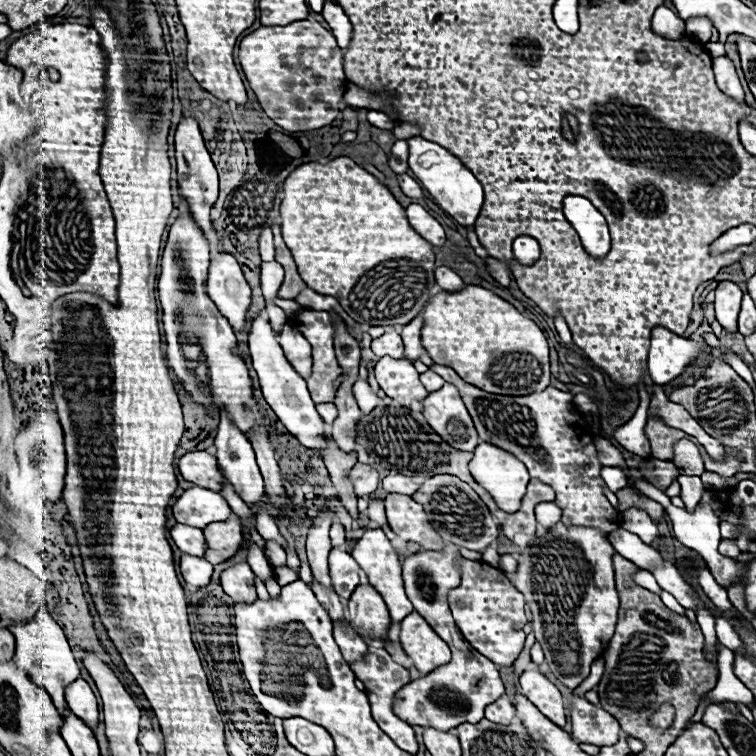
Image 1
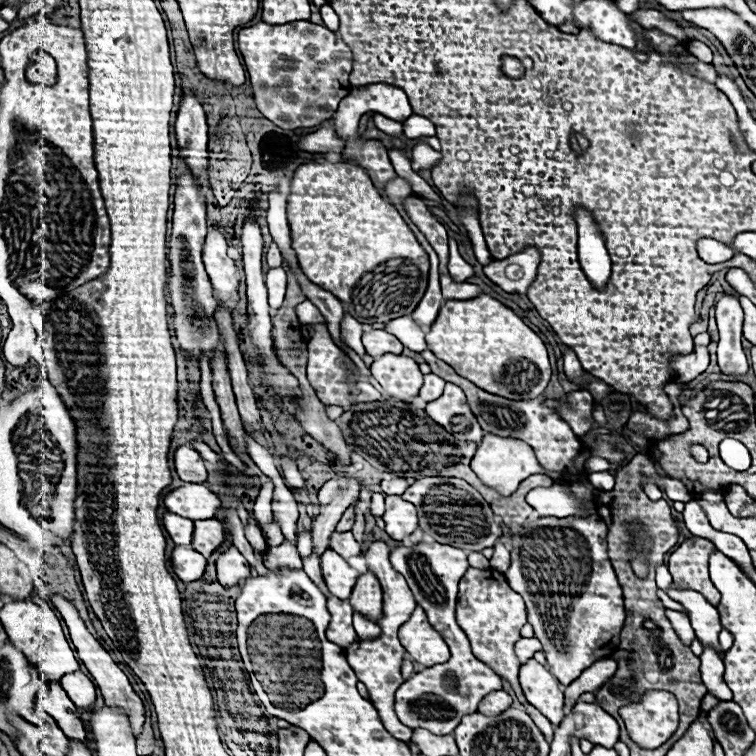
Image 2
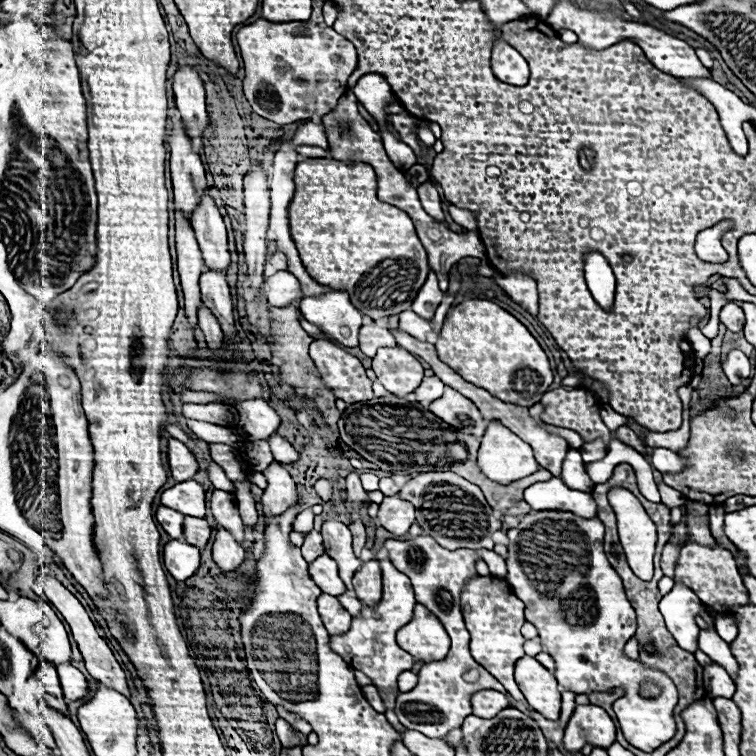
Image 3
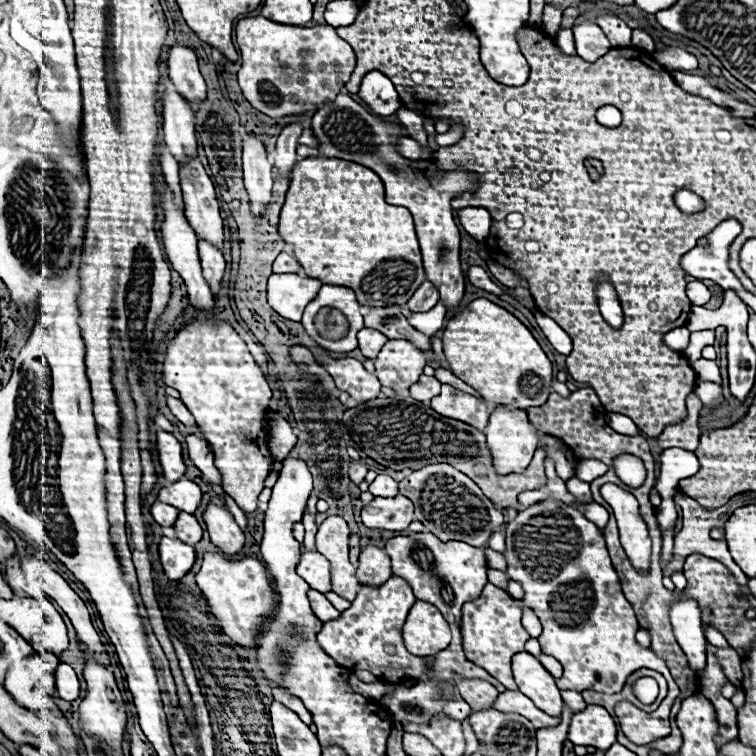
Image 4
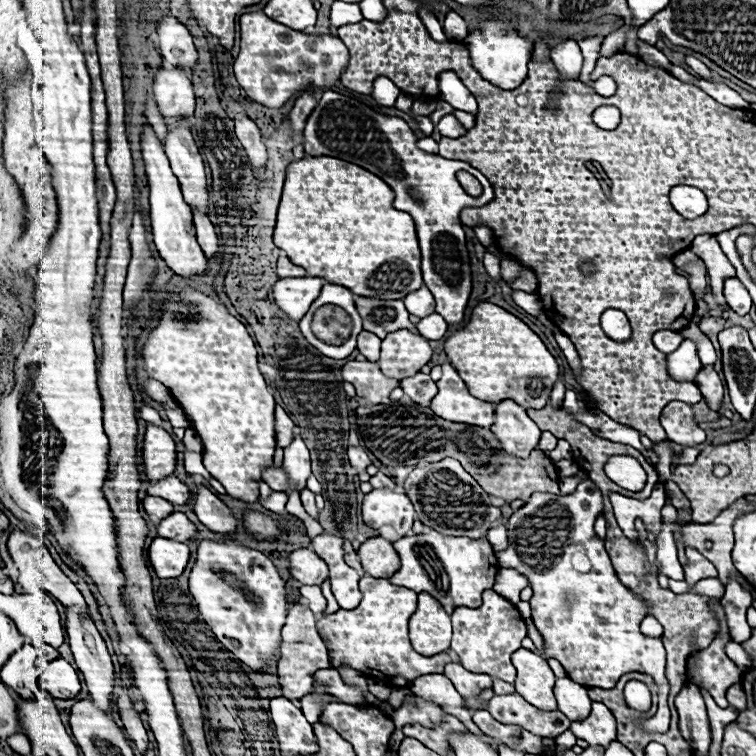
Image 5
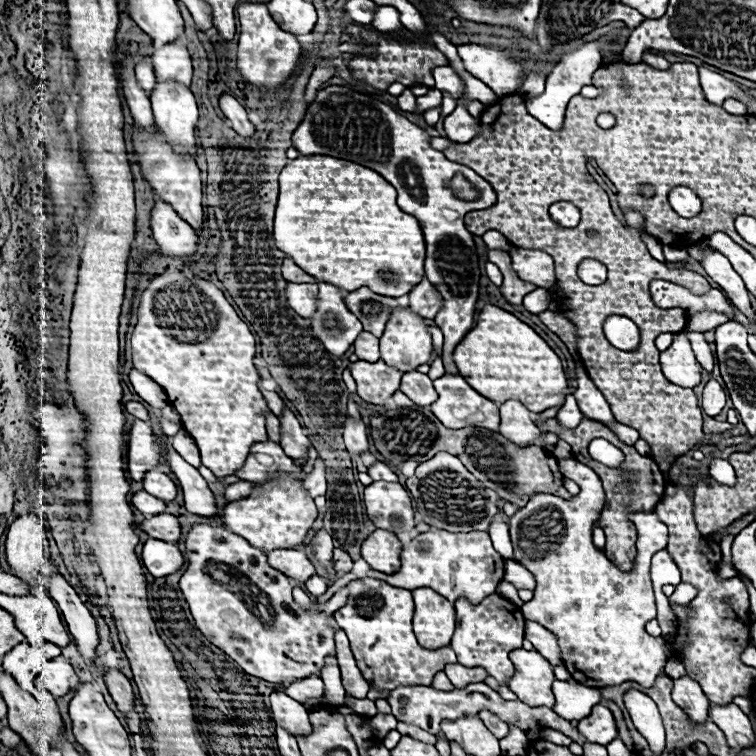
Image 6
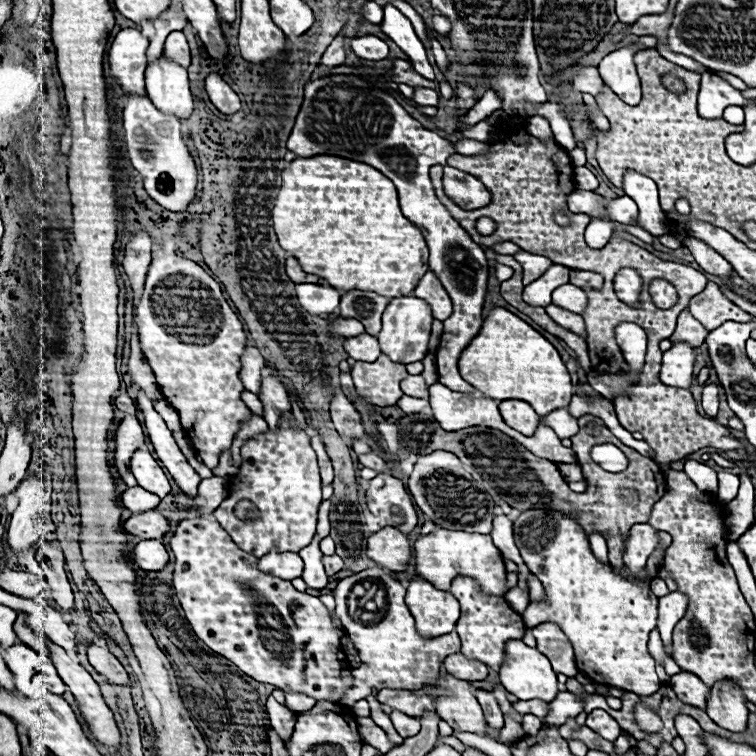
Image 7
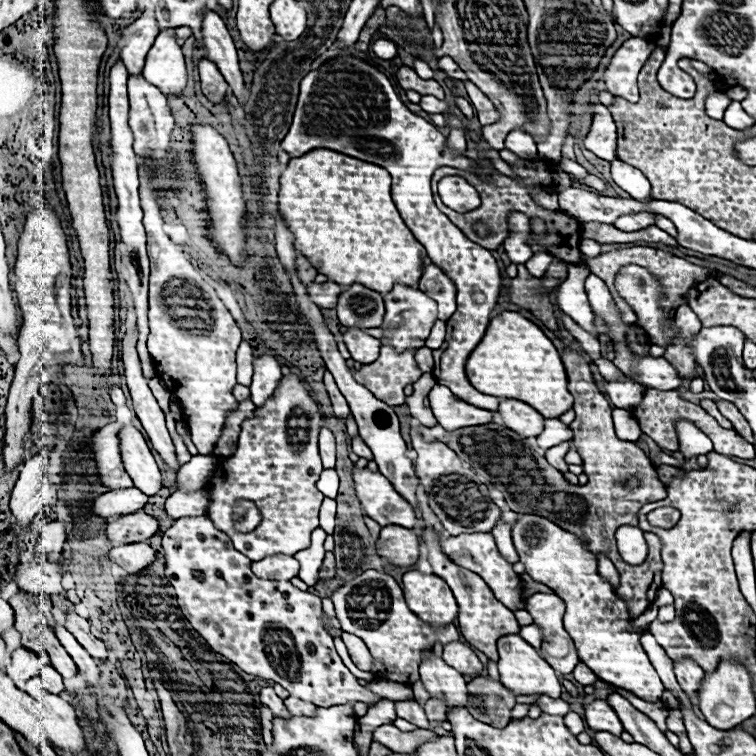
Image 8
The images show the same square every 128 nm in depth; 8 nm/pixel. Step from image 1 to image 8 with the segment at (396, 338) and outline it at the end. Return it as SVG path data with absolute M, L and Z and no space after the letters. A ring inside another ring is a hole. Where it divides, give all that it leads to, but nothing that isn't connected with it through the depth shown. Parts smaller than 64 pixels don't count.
M346 330L344 332L344 342L346 342L346 348L348 348L350 356L360 364L370 364L378 358L380 340L362 332L362 330Z

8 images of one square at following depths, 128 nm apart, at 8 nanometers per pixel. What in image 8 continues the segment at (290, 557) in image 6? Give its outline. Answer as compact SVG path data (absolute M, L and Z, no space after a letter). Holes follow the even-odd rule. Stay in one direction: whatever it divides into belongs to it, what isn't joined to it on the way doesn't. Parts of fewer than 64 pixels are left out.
M284 554L266 556L258 562L252 562L252 572L266 580L290 580L298 574L298 560Z

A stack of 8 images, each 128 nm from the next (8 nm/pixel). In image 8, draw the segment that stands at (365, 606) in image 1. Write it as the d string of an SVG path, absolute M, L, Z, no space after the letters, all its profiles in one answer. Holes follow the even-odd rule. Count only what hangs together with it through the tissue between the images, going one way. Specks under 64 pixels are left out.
M396 524L384 526L376 542L378 554L394 566L412 566L420 558L420 538L410 528Z

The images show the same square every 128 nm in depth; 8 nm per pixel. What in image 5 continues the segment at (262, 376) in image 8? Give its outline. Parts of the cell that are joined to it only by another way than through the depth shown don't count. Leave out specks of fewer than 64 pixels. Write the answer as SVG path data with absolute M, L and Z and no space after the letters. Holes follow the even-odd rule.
M294 436L290 446L284 448L284 468L286 472L290 472L292 484L296 484L298 490L302 490L312 470L310 470L310 452L300 436Z

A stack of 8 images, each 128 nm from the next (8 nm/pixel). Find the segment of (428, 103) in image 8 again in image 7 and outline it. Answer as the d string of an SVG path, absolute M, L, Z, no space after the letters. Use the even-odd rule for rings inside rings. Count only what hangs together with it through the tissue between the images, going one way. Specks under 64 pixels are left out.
M430 88L414 90L414 101L418 106L438 106L439 94Z

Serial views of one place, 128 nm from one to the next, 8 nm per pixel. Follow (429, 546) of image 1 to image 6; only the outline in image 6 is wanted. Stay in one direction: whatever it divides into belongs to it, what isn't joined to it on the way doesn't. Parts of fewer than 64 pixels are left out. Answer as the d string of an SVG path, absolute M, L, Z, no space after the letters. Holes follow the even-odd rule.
M376 480L364 490L366 512L376 528L390 528L390 532L408 532L416 526L412 500L402 484Z

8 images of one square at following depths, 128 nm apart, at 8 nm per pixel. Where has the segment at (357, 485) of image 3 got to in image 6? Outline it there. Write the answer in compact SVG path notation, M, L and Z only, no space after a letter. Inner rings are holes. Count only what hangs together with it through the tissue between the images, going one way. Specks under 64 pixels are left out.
M346 414L346 420L344 420L344 442L346 442L346 450L358 458L362 452L368 450L368 428L364 424L364 420L352 420L348 414Z

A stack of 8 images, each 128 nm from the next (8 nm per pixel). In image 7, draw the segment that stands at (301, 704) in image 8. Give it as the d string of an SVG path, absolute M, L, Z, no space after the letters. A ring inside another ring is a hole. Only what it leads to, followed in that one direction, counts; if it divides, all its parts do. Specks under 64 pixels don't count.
M286 694L286 706L292 710L292 712L306 712L314 706L316 702L302 696L302 694Z

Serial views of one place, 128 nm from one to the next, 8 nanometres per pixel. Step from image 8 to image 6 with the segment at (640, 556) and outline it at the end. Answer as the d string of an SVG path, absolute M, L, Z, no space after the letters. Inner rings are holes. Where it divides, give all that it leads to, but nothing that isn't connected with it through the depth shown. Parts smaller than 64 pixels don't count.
M575 458L560 460L558 466L565 478L572 479L579 485L578 496L574 496L572 500L564 500L554 495L536 493L522 510L518 510L512 516L510 534L508 534L508 524L500 522L500 520L494 520L488 528L494 548L506 560L512 560L512 556L514 556L514 560L524 564L524 568L530 570L536 578L538 586L534 590L534 598L530 602L522 604L520 610L526 620L534 620L534 622L550 628L550 632L554 632L558 636L558 644L562 648L562 658L566 660L566 668L570 674L574 674L574 678L580 684L584 684L584 686L596 684L598 688L602 688L602 686L616 686L618 682L638 682L644 688L653 687L660 670L664 668L664 664L668 660L664 654L666 640L652 638L650 634L646 634L644 626L646 626L646 622L656 618L654 590L652 590L652 580L650 580L650 560L656 552L664 550L668 544L666 526L658 520L658 516L654 516L654 512L634 514L637 556L632 564L632 570L622 572L604 556L602 550L598 550L592 544L594 520L598 518L598 508L602 506L602 500L604 500L602 484L600 484L596 472Z

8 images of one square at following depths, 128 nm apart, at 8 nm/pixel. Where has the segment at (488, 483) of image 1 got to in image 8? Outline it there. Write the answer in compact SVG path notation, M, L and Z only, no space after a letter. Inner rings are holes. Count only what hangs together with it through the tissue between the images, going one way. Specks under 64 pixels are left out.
M502 400L498 412L504 426L520 436L538 436L544 430L544 416L520 400Z

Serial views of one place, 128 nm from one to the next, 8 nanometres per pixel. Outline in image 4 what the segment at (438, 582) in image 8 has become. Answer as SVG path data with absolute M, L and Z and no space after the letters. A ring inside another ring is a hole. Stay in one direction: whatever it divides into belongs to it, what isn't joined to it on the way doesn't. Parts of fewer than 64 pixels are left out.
M416 600L406 618L404 644L412 654L418 656L434 656L450 644L450 626L444 616L434 608L434 604Z

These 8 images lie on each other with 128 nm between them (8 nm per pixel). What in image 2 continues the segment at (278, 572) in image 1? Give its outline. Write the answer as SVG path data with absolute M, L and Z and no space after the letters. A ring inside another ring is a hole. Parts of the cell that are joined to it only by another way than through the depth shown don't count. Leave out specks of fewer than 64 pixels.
M284 540L278 547L270 548L263 564L272 572L278 572L282 566L286 568L302 568L302 560L298 548Z

